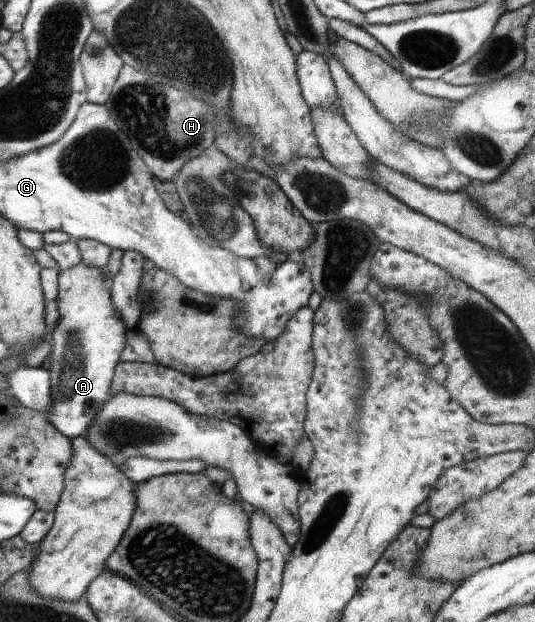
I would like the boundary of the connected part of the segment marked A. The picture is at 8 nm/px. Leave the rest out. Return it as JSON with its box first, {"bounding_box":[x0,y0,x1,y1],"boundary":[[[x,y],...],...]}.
{"bounding_box":[46,263,127,440],"boundary":[[[78,263],[76,266],[59,270],[55,303],[58,318],[48,333],[49,356],[46,369],[50,382],[50,411],[46,413],[48,424],[69,440],[82,436],[91,420],[109,400],[110,383],[114,368],[119,364],[120,352],[126,342],[127,326],[114,310],[110,300],[110,280],[103,277],[103,269]]]}

